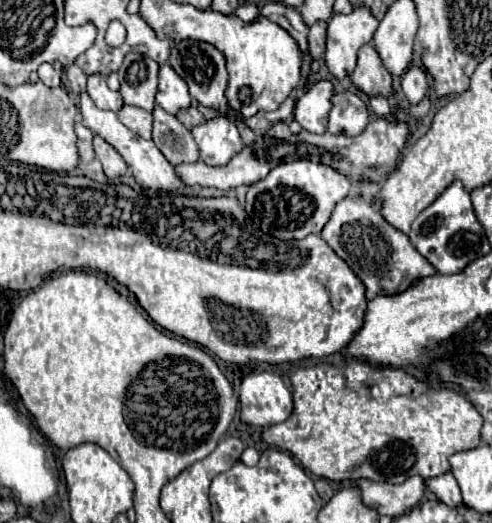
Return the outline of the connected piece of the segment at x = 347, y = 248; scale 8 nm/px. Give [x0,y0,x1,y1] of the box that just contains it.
[321,195,435,299]

